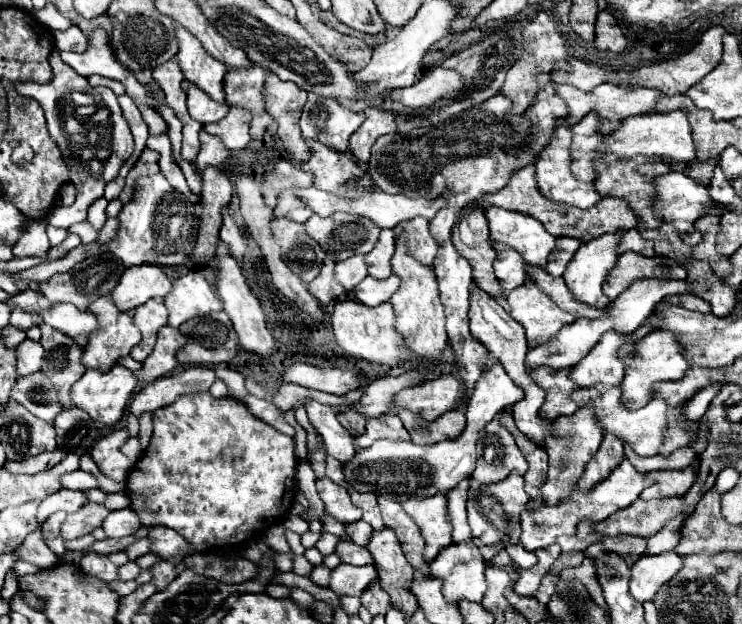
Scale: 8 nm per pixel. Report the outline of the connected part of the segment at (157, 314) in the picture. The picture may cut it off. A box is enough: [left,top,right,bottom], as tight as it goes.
[131,300,167,362]

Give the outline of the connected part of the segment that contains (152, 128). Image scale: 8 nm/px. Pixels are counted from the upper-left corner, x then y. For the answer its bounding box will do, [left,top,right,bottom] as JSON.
[137,102,167,134]

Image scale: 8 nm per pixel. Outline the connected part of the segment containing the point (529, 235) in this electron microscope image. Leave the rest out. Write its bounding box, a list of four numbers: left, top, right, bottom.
[485,206,555,266]

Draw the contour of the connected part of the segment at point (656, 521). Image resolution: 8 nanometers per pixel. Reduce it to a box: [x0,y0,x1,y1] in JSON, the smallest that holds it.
[597,498,683,538]

